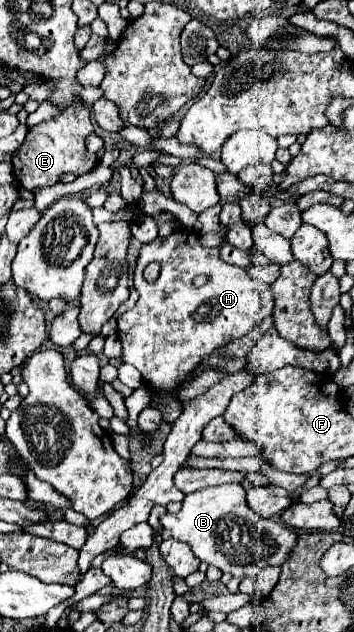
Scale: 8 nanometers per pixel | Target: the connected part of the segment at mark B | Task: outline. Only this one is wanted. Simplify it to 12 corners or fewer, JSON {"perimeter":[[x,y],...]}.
{"perimeter":[[238,483],[188,493],[160,523],[234,577],[282,565],[298,539]]}

